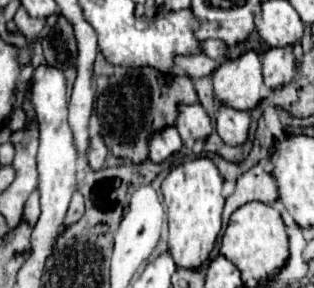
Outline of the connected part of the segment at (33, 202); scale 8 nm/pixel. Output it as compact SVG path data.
M34 190L34 192L28 196L28 200L26 200L24 218L26 218L30 224L34 224L34 218L38 218L38 216L40 216L40 194L38 194L38 190Z

